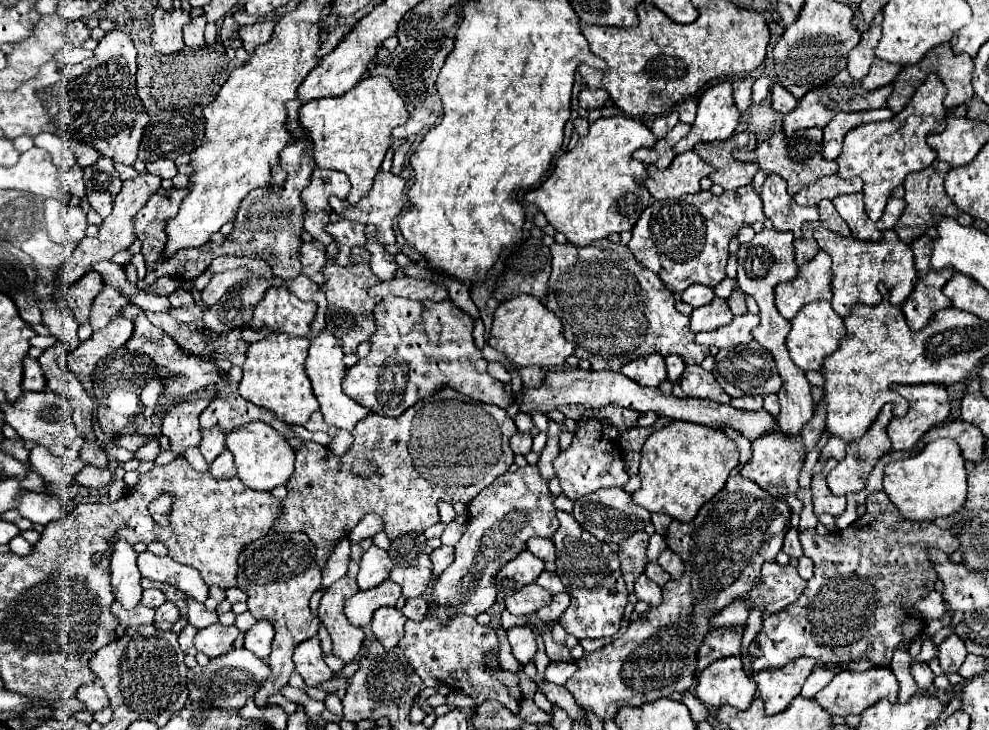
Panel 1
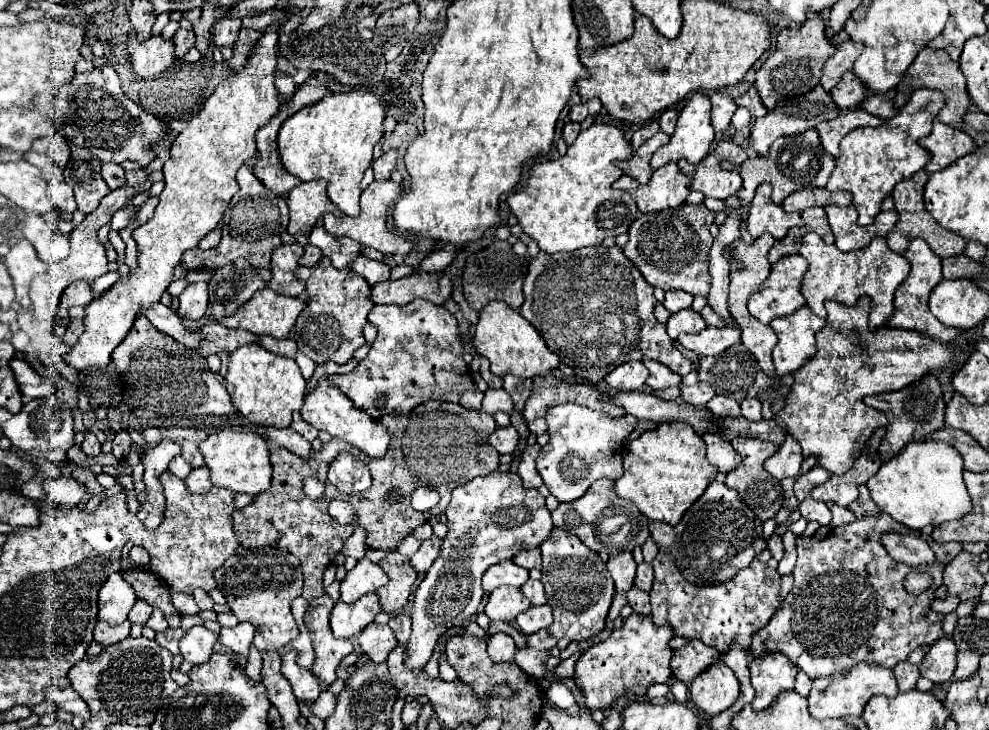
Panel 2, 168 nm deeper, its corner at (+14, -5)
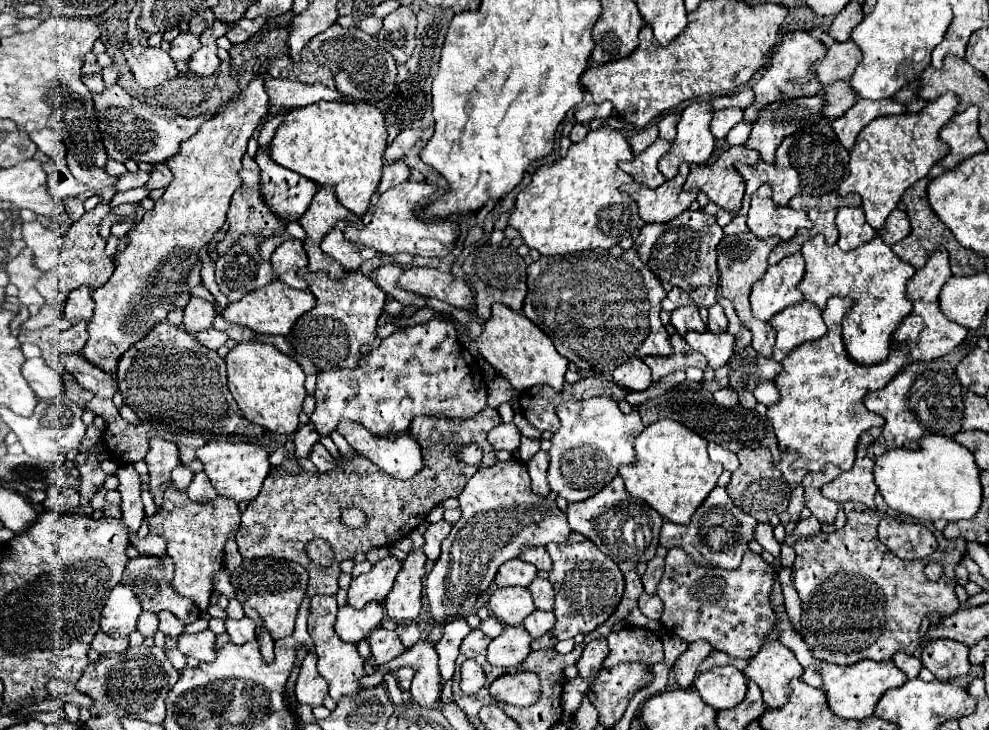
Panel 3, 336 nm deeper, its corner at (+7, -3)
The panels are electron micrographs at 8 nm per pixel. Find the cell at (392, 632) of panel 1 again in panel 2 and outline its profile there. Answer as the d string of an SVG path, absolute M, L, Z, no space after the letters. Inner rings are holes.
M376 622L368 624L362 630L358 642L362 646L362 652L368 654L374 662L386 662L388 652L398 644L396 636L392 634L392 628L390 626L380 626Z

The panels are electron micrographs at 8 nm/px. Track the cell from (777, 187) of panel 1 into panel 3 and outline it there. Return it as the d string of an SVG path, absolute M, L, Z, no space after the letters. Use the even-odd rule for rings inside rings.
M767 184L761 186L751 198L751 210L747 214L747 226L757 238L779 236L781 240L791 240L799 228L811 228L807 212L793 210L789 206L777 206L771 200L771 190Z

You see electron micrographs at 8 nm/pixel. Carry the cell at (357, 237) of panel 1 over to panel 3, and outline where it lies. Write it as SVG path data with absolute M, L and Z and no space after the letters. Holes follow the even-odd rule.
M333 228L321 242L321 250L325 254L329 254L331 258L335 258L345 270L353 272L357 270L365 260L373 258L375 254L367 254L367 252L373 252L373 250L363 250L363 248L353 248L353 244L349 240L345 240L343 232Z

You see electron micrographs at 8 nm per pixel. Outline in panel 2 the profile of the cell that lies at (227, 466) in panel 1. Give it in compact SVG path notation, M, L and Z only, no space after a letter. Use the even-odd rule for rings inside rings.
M200 466L196 470L190 472L190 476L184 480L188 490L190 492L198 492L198 494L204 494L212 488L212 482L210 482L210 474L208 474L208 466Z

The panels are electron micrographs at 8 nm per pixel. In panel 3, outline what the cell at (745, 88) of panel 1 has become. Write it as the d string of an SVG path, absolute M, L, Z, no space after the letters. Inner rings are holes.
M725 108L725 110L719 110L715 112L713 120L711 120L711 132L717 140L723 140L727 136L727 132L739 124L743 118L743 110L739 108Z

